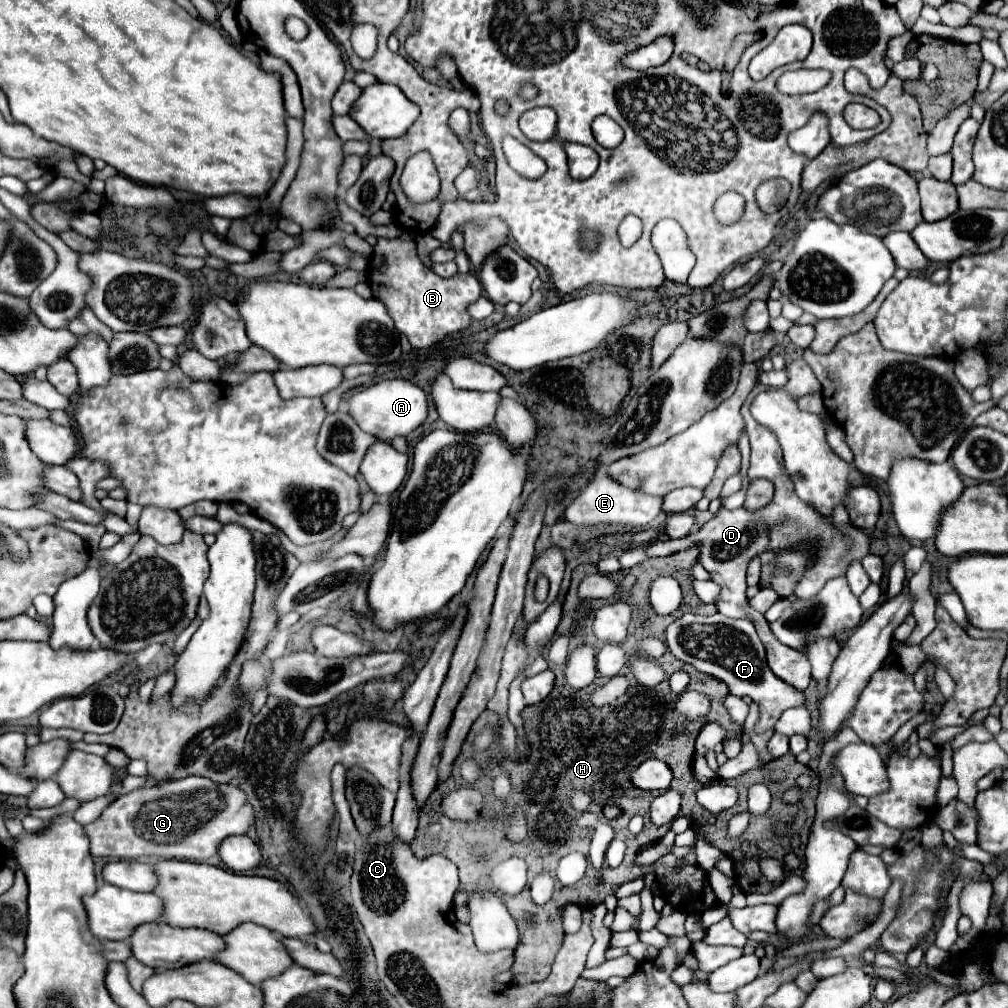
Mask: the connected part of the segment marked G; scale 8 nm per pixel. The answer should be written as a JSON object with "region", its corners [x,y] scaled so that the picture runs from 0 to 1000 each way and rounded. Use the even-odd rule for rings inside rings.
{"region":[[[186,770],[182,774],[170,778],[158,778],[148,782],[136,782],[120,792],[116,792],[94,815],[86,817],[82,823],[90,835],[92,849],[110,849],[134,853],[140,849],[156,849],[162,853],[188,853],[188,855],[203,855],[205,851],[215,847],[217,835],[225,829],[241,829],[247,827],[253,819],[253,804],[245,796],[243,786],[231,778],[215,778],[211,774],[199,770]]]}

